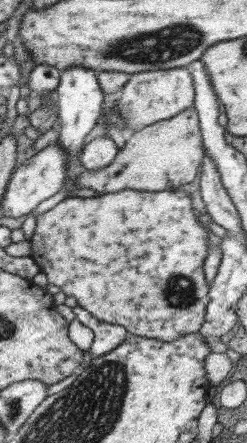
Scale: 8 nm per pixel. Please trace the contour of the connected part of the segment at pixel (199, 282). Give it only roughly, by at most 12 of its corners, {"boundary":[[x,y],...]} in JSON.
{"boundary":[[184,190],[67,197],[30,257],[97,320],[171,342],[209,302]]}

